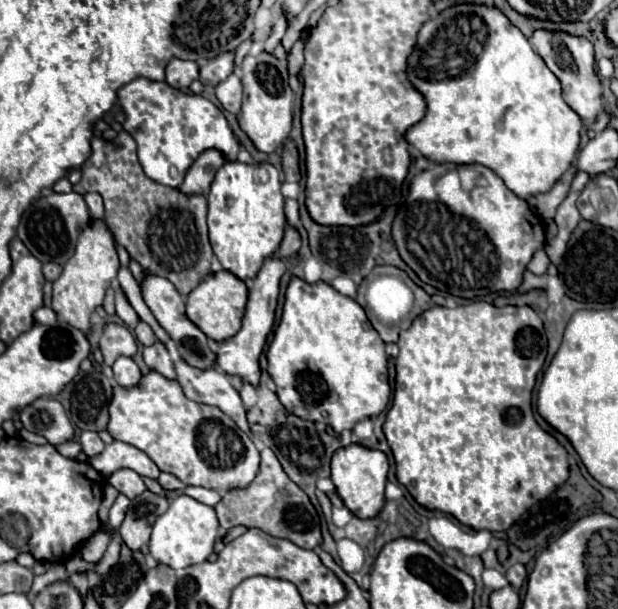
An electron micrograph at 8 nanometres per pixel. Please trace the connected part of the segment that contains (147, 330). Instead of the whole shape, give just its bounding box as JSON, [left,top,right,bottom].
[135,321,157,347]

